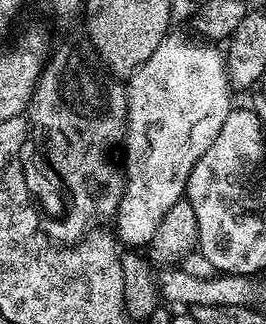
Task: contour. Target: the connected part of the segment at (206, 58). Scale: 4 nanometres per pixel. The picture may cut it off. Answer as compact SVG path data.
M176 36L165 38L163 44L151 52L149 59L133 71L127 82L127 120L123 143L125 191L117 209L115 234L129 248L148 247L155 236L155 228L159 228L159 220L167 216L167 208L184 199L185 185L195 164L203 152L211 148L211 140L219 136L219 128L223 128L223 120L227 120L231 109L231 87L222 51L208 41L196 41Z

